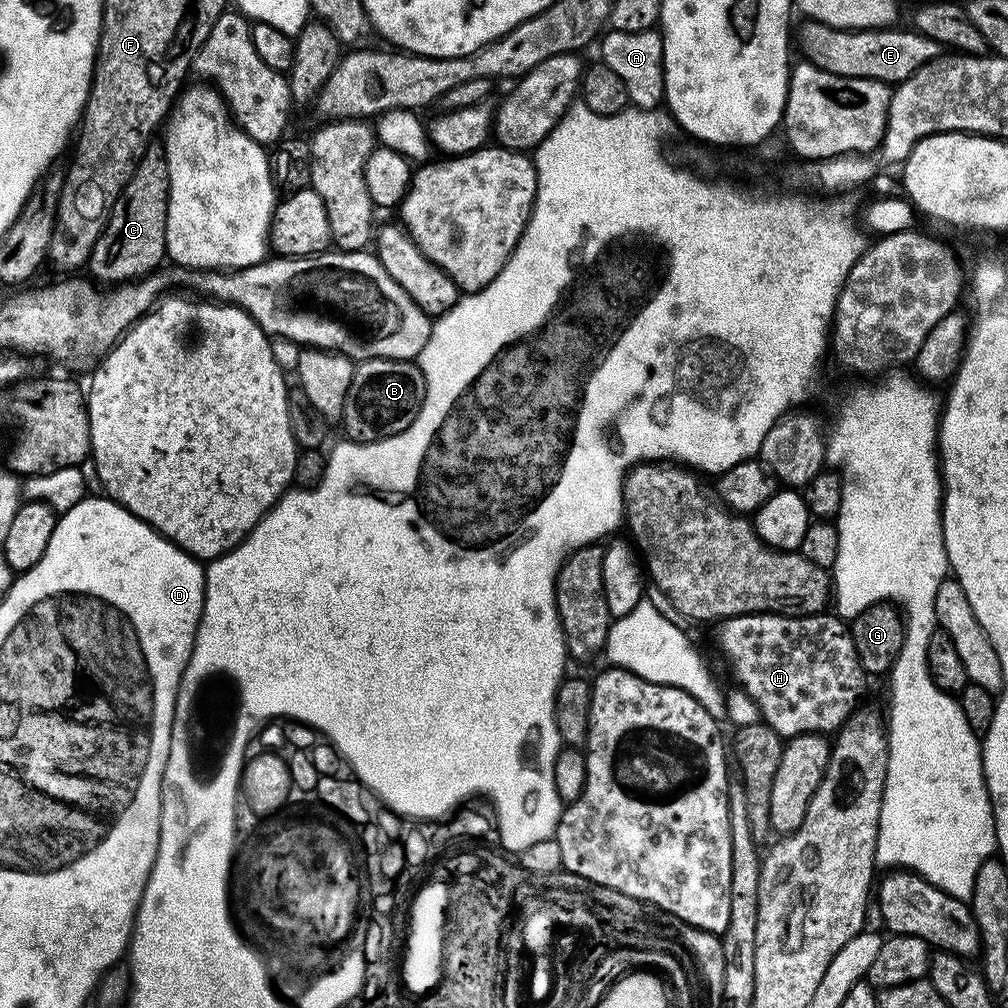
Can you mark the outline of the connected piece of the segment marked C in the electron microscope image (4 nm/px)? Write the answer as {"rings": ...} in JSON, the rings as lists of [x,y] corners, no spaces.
{"rings":[[[153,142],[138,162],[134,174],[130,174],[130,182],[126,182],[120,191],[120,197],[108,213],[108,221],[90,254],[86,272],[93,281],[104,286],[127,284],[157,271],[165,263],[169,190],[170,170],[164,157],[164,146]]]}

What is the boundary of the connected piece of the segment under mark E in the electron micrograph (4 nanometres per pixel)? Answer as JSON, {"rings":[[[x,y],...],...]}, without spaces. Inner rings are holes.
{"rings":[[[808,18],[800,29],[795,29],[794,44],[800,47],[800,56],[809,60],[818,70],[838,74],[842,78],[866,78],[889,86],[900,84],[914,70],[926,66],[942,54],[942,46],[934,38],[917,30],[889,26],[887,28],[835,28],[826,20]]]}

